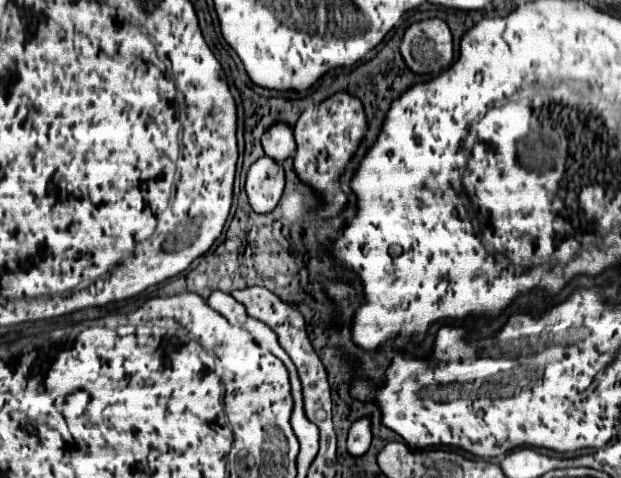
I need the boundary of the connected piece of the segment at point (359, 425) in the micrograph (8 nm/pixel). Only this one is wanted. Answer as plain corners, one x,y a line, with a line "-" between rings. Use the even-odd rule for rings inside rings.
371,416
355,421
348,432
347,451
352,456
361,456
371,446

